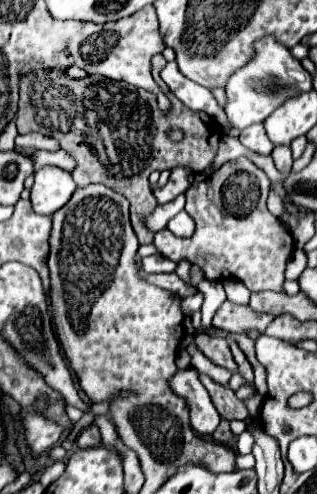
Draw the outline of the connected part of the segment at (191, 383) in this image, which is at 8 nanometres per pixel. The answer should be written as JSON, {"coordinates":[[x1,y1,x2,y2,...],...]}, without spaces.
{"coordinates":[[194,366,176,370,176,374,168,380,168,386,176,396,184,398,186,406,190,408,190,424,198,434,212,434,218,428,220,414,216,412]]}

